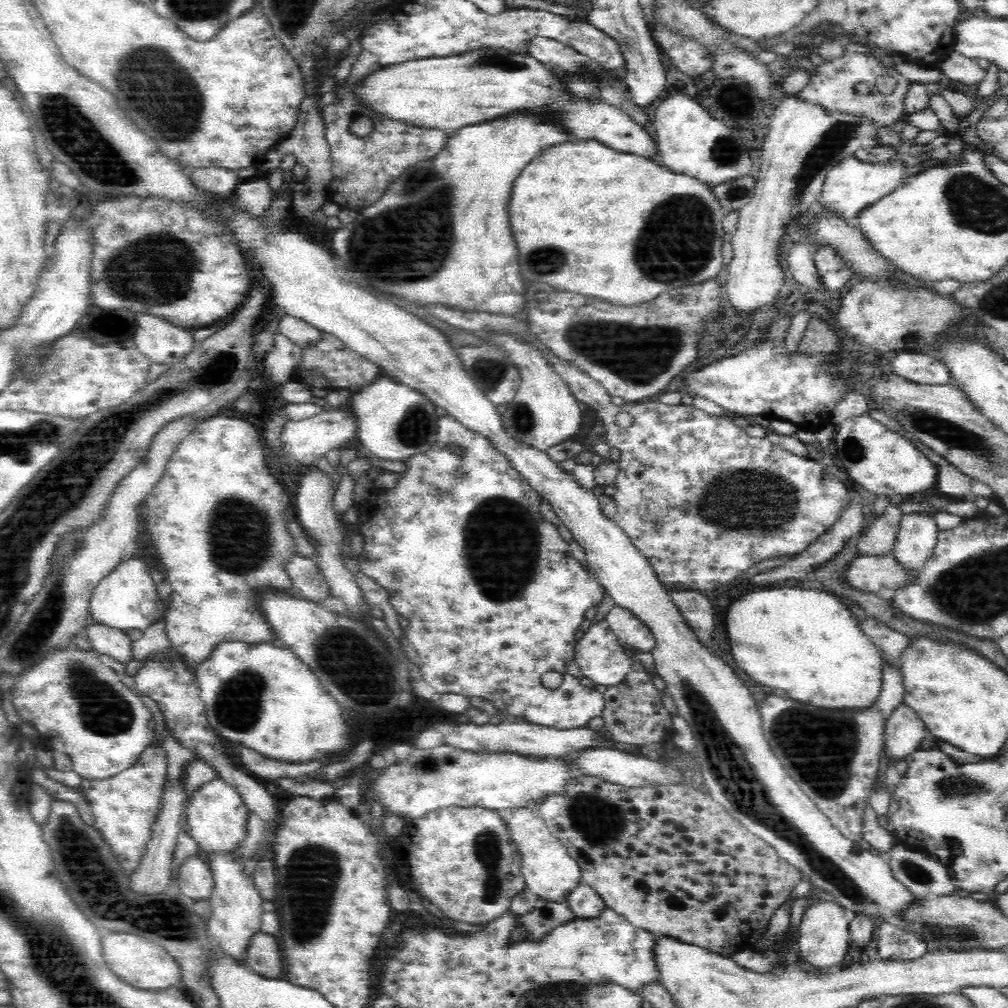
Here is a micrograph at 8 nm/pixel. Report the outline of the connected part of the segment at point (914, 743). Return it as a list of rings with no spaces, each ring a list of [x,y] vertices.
[[[900,703],[885,726],[883,750],[890,758],[888,762],[893,760],[897,763],[900,758],[904,759],[908,753],[918,749],[928,734],[926,730],[926,725],[918,720],[912,708]]]

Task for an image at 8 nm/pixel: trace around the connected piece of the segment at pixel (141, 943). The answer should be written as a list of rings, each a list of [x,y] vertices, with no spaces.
[[[111,932],[102,936],[103,957],[109,970],[122,982],[132,985],[132,988],[162,992],[175,988],[180,980],[180,966],[170,953],[159,944],[150,942],[140,935],[124,932]]]

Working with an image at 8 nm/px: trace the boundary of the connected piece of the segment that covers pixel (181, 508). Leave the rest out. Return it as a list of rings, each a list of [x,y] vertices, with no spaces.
[[[216,414],[206,418],[180,441],[164,474],[144,500],[150,510],[146,528],[152,532],[160,566],[166,570],[165,581],[173,590],[164,616],[170,650],[196,666],[208,658],[216,645],[226,641],[278,643],[257,600],[266,589],[297,593],[284,567],[296,554],[294,539],[284,526],[286,516],[282,516],[290,508],[290,496],[266,466],[266,446],[262,446],[258,430],[238,418]]]

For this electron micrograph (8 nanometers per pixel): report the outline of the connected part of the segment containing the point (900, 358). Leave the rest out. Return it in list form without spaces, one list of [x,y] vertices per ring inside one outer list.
[[[899,352],[889,363],[891,371],[899,377],[920,385],[944,385],[952,381],[948,367],[934,354],[920,352]]]

